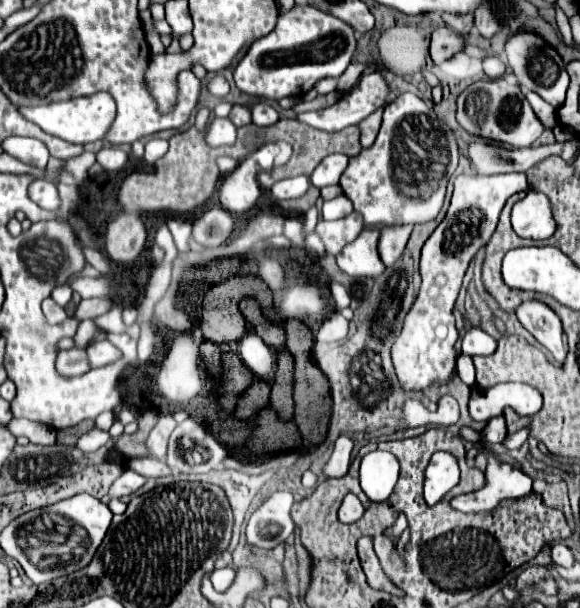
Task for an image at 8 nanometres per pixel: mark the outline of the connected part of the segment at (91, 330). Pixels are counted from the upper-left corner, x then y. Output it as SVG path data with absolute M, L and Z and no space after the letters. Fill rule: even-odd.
M82 320L78 326L78 332L74 336L74 346L76 348L88 348L92 344L92 338L96 334L96 326L92 324L92 320Z

